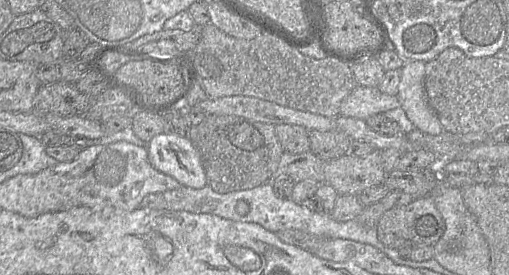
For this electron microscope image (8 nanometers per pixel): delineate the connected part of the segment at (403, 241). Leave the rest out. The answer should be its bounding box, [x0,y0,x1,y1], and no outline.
[376,195,445,249]

